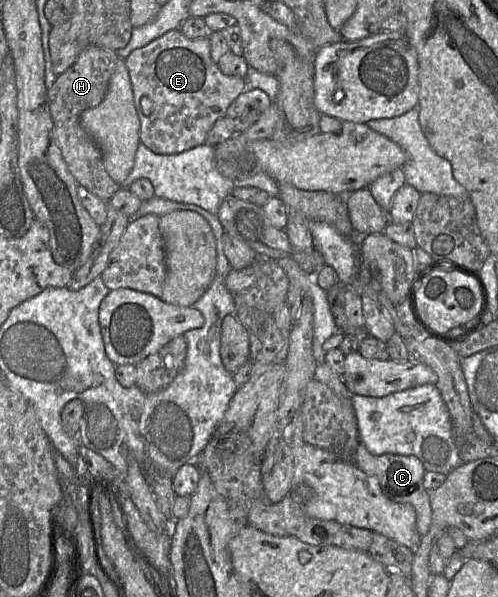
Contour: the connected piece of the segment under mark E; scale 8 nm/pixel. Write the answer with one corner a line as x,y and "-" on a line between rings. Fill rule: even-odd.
179,29
170,30
146,46
133,50
125,58
125,64
140,120
140,142
156,154
178,154
204,144
215,122
226,116
228,107
247,88
247,79
223,74
212,60
209,36
191,40
-
143,96
153,101
154,110
150,115
145,115
141,110
140,100

